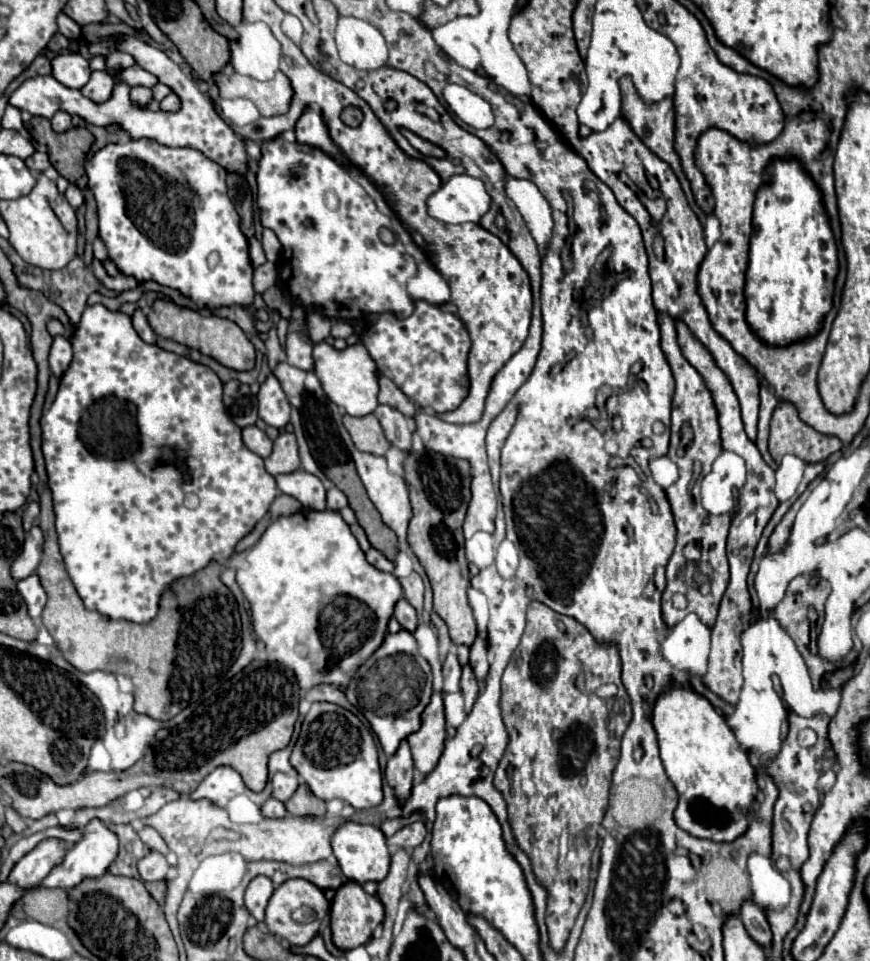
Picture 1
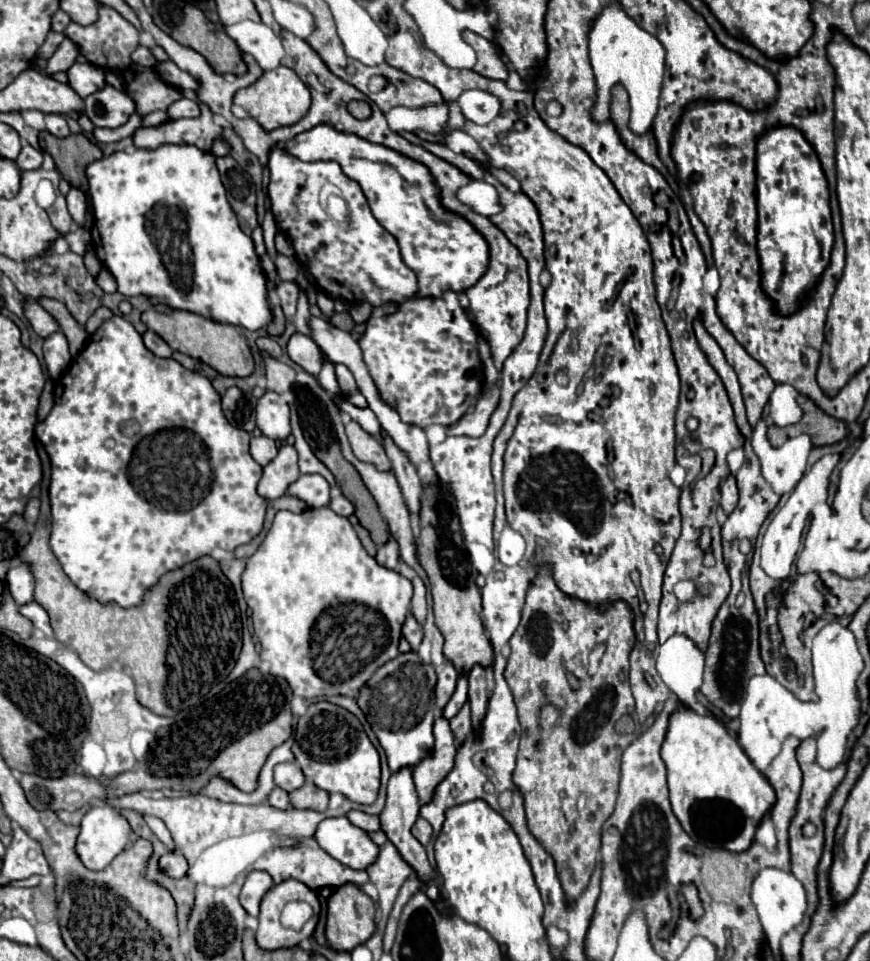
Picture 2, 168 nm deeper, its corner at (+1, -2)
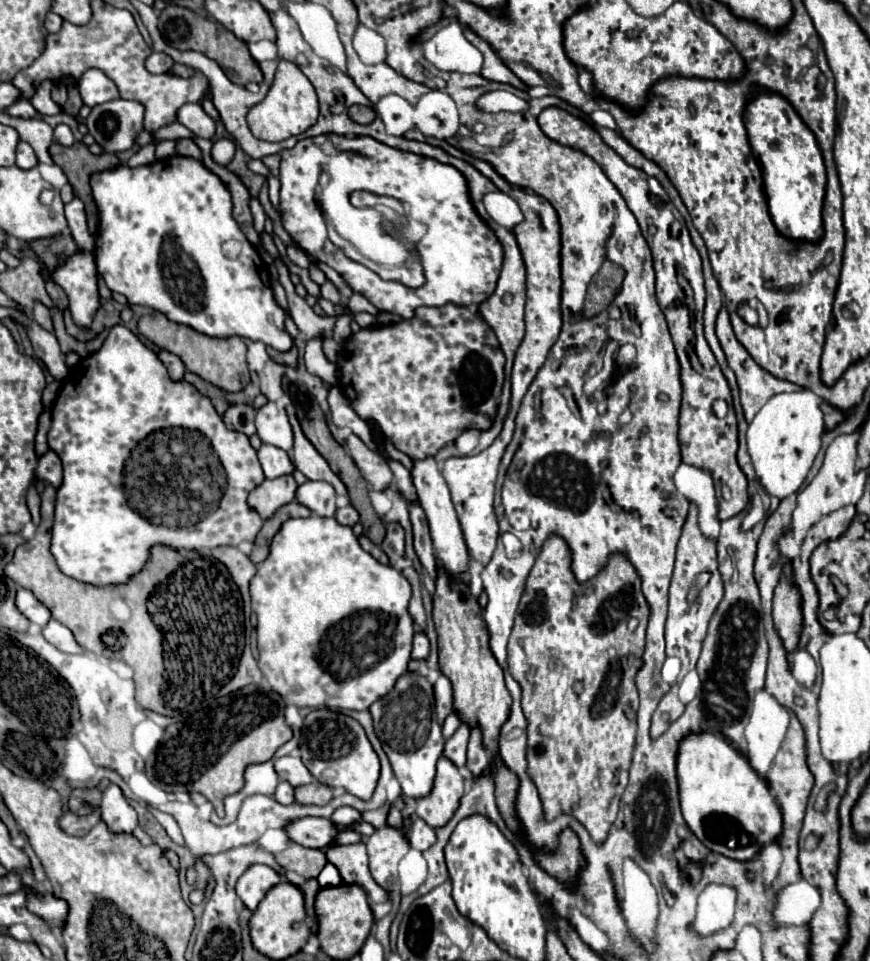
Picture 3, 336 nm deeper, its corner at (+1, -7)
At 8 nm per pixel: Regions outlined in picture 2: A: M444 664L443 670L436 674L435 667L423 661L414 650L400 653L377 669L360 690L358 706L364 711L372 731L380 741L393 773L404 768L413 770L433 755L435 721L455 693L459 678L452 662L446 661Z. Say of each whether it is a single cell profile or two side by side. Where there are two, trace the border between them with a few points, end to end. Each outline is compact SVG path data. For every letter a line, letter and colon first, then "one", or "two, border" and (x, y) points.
A: two, border (437, 674), (433, 690), (434, 706), (439, 711)

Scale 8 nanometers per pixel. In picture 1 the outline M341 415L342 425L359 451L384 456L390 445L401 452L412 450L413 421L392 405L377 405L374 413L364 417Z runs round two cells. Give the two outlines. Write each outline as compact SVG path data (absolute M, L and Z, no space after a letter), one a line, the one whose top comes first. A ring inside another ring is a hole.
M386 404L377 405L374 415L381 423L390 445L400 449L401 452L412 450L411 437L414 426L408 416L403 415L392 405Z
M344 413L341 415L342 425L359 451L384 456L390 443L374 413L368 413L364 417L353 417Z

